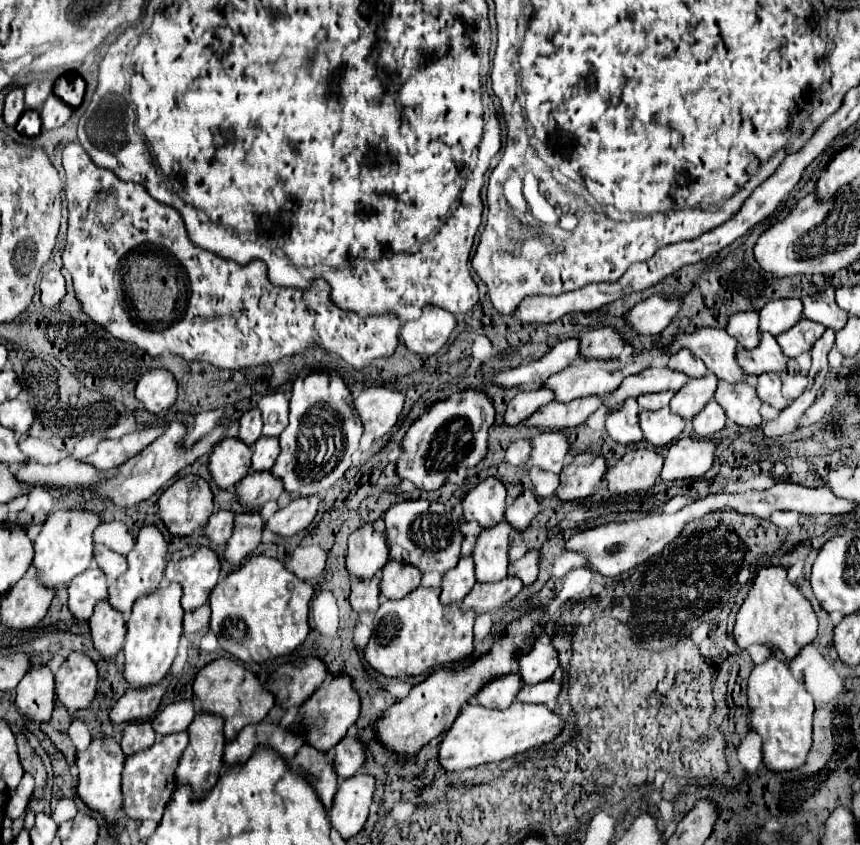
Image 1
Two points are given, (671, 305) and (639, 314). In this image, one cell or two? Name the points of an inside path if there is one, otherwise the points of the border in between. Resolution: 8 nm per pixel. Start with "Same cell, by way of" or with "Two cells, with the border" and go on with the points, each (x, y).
Same cell, by way of (655, 305)

